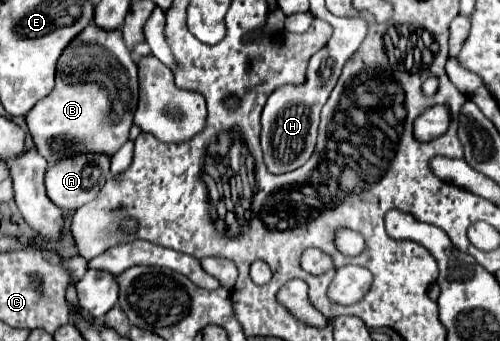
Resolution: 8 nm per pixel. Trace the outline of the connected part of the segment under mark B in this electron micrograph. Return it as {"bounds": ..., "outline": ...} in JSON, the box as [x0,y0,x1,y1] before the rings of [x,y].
{"bounds":[25,25,137,163],"outline":[[[87,25],[61,53],[57,61],[55,89],[41,99],[25,117],[35,149],[49,163],[83,155],[101,153],[113,157],[129,139],[137,109],[137,65],[127,51],[121,31],[101,31]]]}

